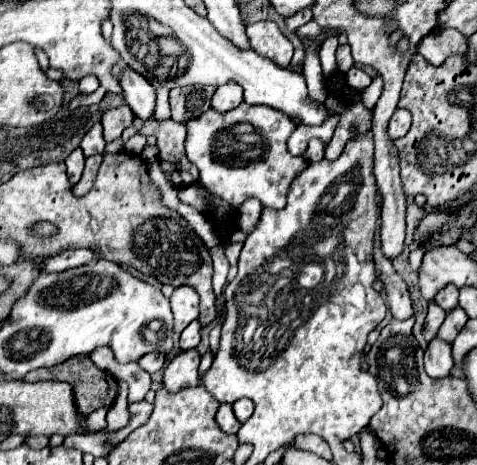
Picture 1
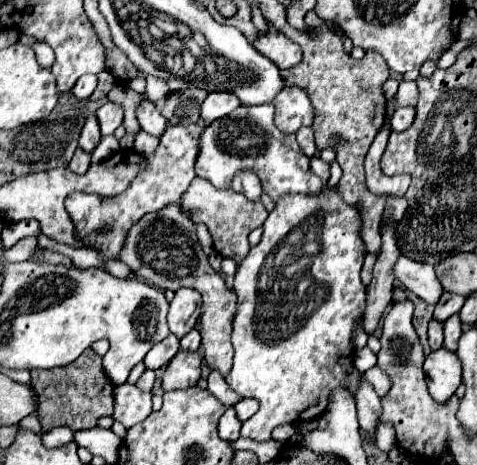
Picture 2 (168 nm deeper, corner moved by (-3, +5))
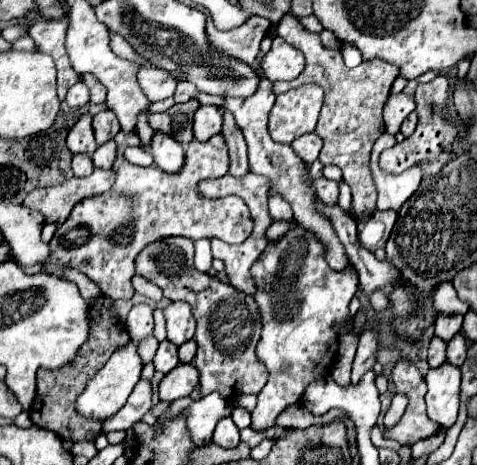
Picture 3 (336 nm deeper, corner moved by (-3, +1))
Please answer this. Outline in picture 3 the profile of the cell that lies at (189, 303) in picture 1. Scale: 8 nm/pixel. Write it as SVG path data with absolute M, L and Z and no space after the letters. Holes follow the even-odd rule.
M173 301L165 307L167 321L167 339L175 345L183 345L195 335L195 319L191 315L191 307L185 301Z

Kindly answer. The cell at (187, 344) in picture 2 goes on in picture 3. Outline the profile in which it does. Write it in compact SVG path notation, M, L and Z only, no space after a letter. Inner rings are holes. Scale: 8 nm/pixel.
M191 339L191 341L187 341L187 343L183 343L179 347L179 361L181 363L191 363L193 357L195 357L195 353L197 353L197 343Z

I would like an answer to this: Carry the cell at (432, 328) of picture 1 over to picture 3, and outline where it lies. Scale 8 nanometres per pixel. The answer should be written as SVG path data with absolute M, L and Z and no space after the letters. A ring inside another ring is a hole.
M433 337L429 343L429 367L439 367L445 363L445 341Z

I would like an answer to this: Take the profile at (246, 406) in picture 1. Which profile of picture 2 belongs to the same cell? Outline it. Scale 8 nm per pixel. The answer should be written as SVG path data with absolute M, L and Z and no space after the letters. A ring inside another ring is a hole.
M241 399L233 409L241 421L247 421L251 415L257 413L257 407L259 407L259 403L255 399Z

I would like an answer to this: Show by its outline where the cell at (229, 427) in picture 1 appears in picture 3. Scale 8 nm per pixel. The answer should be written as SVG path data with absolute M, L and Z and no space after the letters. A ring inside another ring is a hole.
M231 417L227 419L221 419L215 427L215 433L213 433L213 441L221 447L237 447L239 443L239 429L237 425L233 423Z

